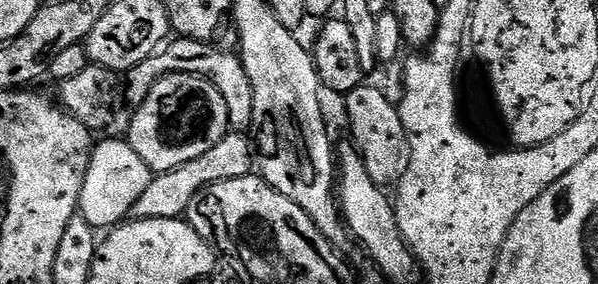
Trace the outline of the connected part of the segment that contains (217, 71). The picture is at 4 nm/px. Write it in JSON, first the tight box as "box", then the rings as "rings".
{"box":[107,37,254,137],"rings":[[[181,37],[173,41],[167,42],[157,54],[149,55],[144,61],[140,61],[140,65],[125,72],[120,96],[110,111],[112,119],[110,121],[109,118],[107,122],[107,132],[114,137],[129,132],[136,111],[140,109],[140,105],[144,105],[144,101],[148,101],[148,93],[166,75],[200,75],[212,85],[216,85],[228,105],[231,128],[238,133],[245,132],[246,126],[249,128],[254,122],[254,90],[248,81],[248,73],[241,58],[235,52],[233,55],[232,52],[226,51],[230,49],[223,49],[214,43],[198,43],[195,39]]]}

